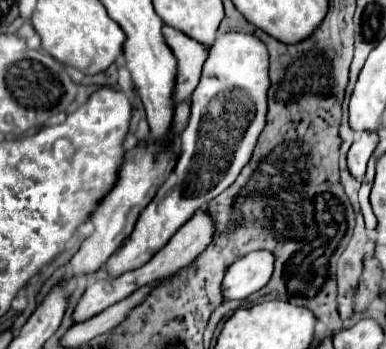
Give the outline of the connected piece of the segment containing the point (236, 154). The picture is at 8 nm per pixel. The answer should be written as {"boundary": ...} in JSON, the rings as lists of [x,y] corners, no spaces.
{"boundary":[[[227,32],[215,40],[203,64],[201,80],[191,96],[191,116],[181,132],[177,164],[151,204],[139,214],[131,236],[107,260],[105,268],[111,276],[147,264],[199,208],[207,206],[235,182],[241,168],[249,162],[265,126],[265,92],[269,90],[267,68],[269,54],[259,38],[243,32]]]}

